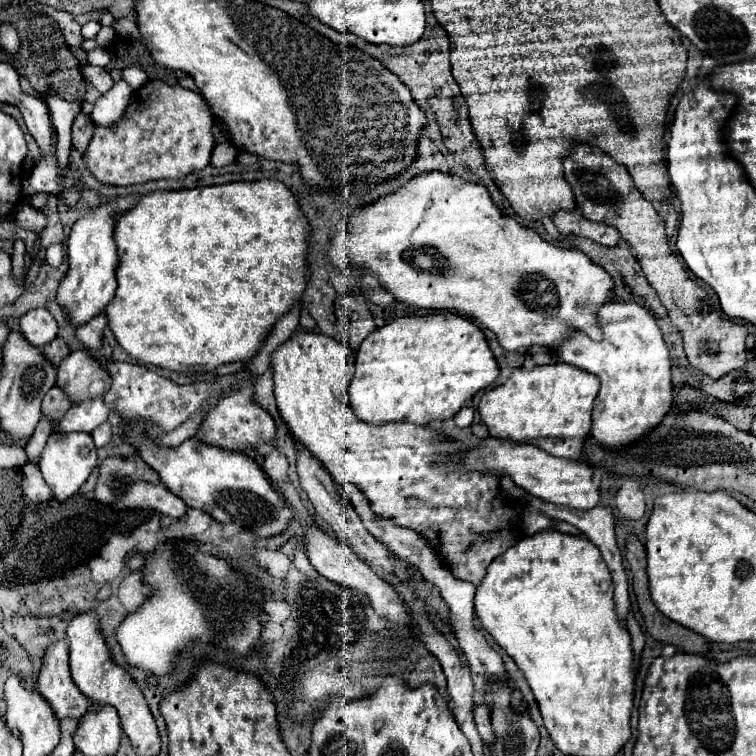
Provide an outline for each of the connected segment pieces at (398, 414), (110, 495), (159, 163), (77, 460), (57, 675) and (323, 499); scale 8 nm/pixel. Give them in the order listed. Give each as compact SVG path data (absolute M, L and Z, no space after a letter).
M436 312L428 316L402 316L386 322L364 338L356 352L356 372L346 392L354 414L372 424L412 422L418 426L452 418L478 390L498 378L498 364L476 324L454 312Z
M106 458L100 464L100 476L98 476L98 484L94 488L94 498L102 504L112 504L114 508L152 508L152 510L158 510L172 518L186 516L188 506L184 504L184 500L180 500L176 494L172 494L160 482L154 484L154 482L136 478L132 474L134 468L136 468L136 464L132 458Z
M150 80L134 92L124 116L110 126L96 126L94 124L94 136L88 142L88 148L84 152L84 162L92 176L102 182L102 184L112 184L112 186L128 186L128 184L140 184L156 178L184 178L192 172L202 170L210 162L210 154L214 148L214 138L212 138L212 110L208 102L192 90L180 88L180 86L168 86L162 80Z
M60 432L52 434L46 442L46 448L40 456L40 472L46 480L46 484L52 488L54 496L58 500L70 498L78 488L88 480L90 472L98 466L98 456L96 456L96 446L92 442L92 436L86 432Z
M62 640L48 648L36 682L36 690L50 704L58 720L80 720L88 712L86 696L76 688L76 684L70 678L68 648Z
M296 442L296 450L298 450L298 476L300 476L300 486L302 490L308 494L316 514L320 518L324 518L336 532L336 536L340 540L344 540L346 544L350 544L350 548L364 560L368 562L372 568L376 568L380 574L392 574L392 564L390 564L390 552L388 548L384 548L384 544L380 544L362 524L360 516L356 516L356 510L348 504L348 500L344 500L344 496L340 496L338 486L334 482L334 478L328 474L328 470L318 462L318 458L302 444Z

